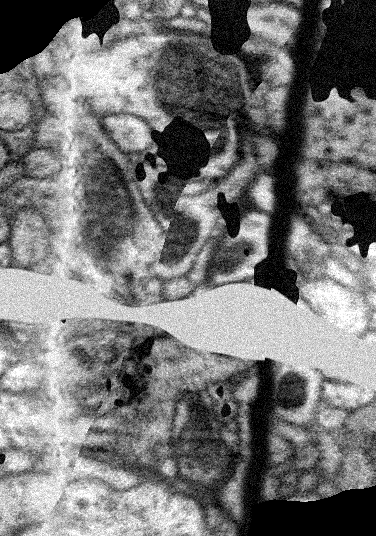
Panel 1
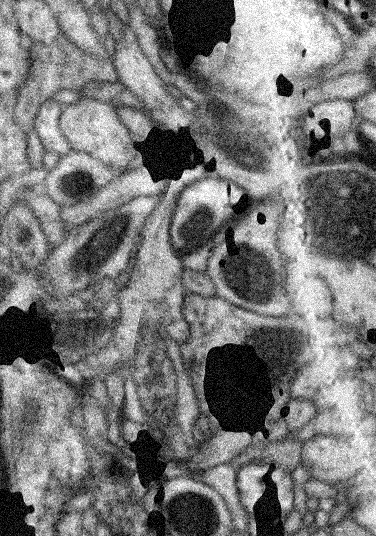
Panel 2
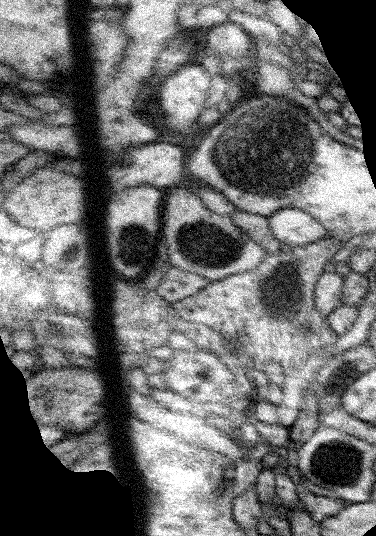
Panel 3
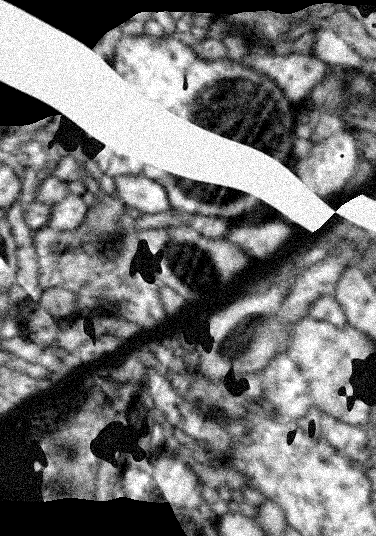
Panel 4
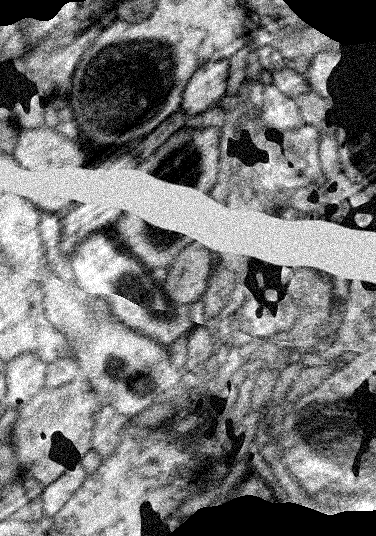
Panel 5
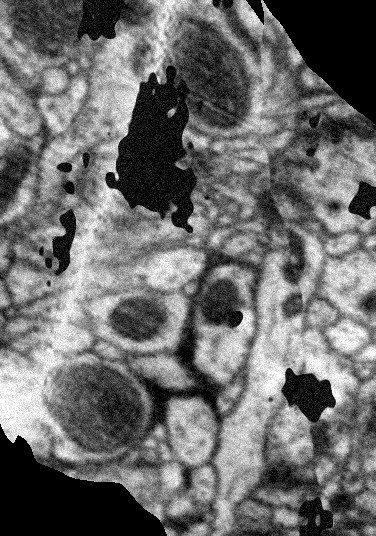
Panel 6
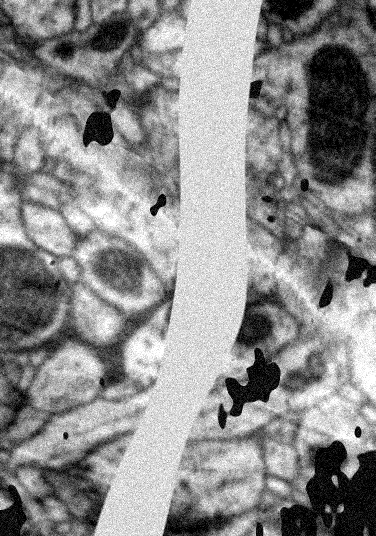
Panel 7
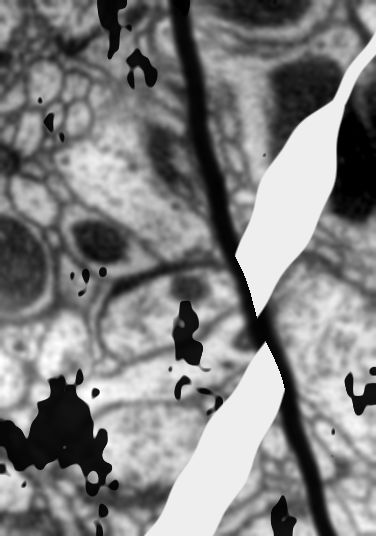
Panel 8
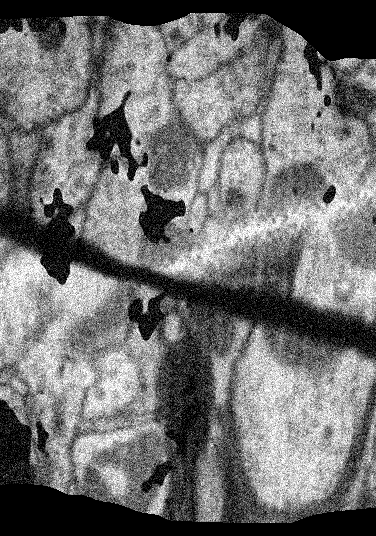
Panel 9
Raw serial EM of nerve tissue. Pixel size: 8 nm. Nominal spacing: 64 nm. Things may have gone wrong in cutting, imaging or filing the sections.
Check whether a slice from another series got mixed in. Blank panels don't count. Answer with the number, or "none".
9

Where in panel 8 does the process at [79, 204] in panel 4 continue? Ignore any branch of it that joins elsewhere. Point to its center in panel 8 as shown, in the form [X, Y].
[77, 119]

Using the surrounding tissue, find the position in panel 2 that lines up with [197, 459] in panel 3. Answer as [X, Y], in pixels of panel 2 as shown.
[81, 457]

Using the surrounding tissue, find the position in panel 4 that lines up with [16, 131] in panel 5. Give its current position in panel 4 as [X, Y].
[348, 134]

